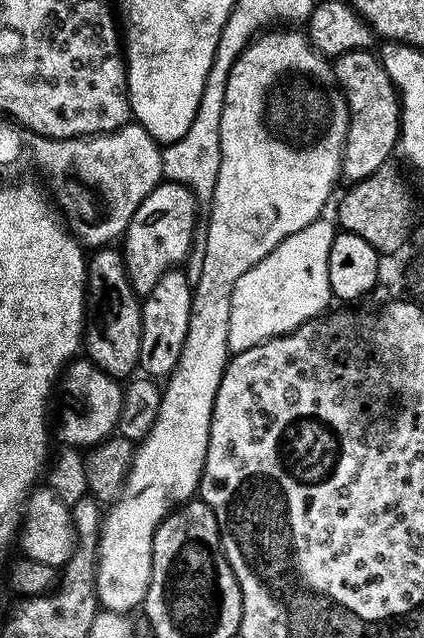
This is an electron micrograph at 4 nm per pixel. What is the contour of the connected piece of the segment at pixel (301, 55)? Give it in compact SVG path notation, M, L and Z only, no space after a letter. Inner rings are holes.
M263 31L257 39L251 42L238 56L237 62L232 66L232 70L230 71L230 77L226 79L226 96L224 106L222 107L220 130L218 131L220 134L222 157L220 158L220 166L218 167L218 177L214 183L214 194L212 197L212 205L214 204L214 206L212 208L212 220L208 228L206 254L202 258L202 269L198 272L198 280L196 276L196 283L193 285L194 302L192 304L192 318L188 326L188 338L184 342L184 350L180 354L177 366L165 381L162 402L160 404L160 414L156 418L152 430L137 445L134 461L130 467L130 474L126 479L126 488L122 492L122 497L109 505L108 511L105 513L102 521L102 534L98 537L98 603L107 612L133 613L133 608L142 599L145 601L151 595L149 592L152 592L152 581L156 571L156 565L154 565L154 535L156 537L159 535L162 521L175 508L187 503L199 491L202 483L202 471L206 466L206 455L208 454L208 444L210 442L210 427L214 418L214 403L222 385L222 379L226 374L226 367L232 357L230 326L232 317L236 312L232 304L232 294L234 293L236 282L245 272L252 270L252 266L256 266L256 262L263 260L273 248L280 242L284 242L284 238L296 234L296 230L304 230L304 226L308 226L312 221L319 219L325 213L322 211L325 210L326 203L329 202L330 195L334 192L334 183L340 180L342 176L342 155L346 150L348 126L350 125L350 107L346 101L346 95L342 93L342 87L338 84L333 63L314 48L305 31L274 31Z

